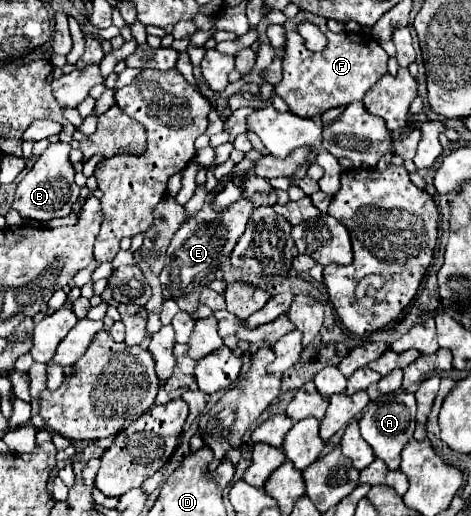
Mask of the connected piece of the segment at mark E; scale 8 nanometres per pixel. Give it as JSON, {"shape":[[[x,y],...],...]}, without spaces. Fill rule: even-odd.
{"shape":[[[241,161],[235,165],[235,169],[223,177],[217,185],[215,191],[211,191],[201,207],[201,211],[191,217],[171,239],[171,245],[167,249],[167,257],[165,257],[165,267],[161,271],[161,287],[163,287],[163,297],[165,299],[173,299],[177,301],[177,305],[181,309],[185,309],[187,313],[193,313],[195,307],[199,305],[199,293],[215,279],[215,271],[221,267],[223,259],[227,259],[237,243],[237,239],[243,235],[243,229],[247,225],[247,217],[251,215],[251,209],[255,205],[249,203],[251,193],[257,191],[273,191],[273,187],[267,183],[267,179],[255,177],[251,173],[251,161]],[[235,177],[243,177],[241,179],[241,199],[235,201],[233,205],[229,205],[225,211],[215,211],[213,209],[213,201],[215,201],[215,193],[219,193],[223,189],[223,185],[227,181],[233,181]]]}

